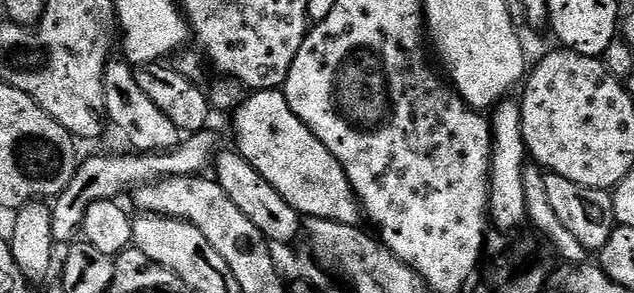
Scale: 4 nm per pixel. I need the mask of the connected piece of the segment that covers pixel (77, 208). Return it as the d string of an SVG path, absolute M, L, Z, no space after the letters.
M206 128L198 134L190 134L180 146L168 152L128 152L129 154L105 154L102 158L89 158L86 162L84 159L78 165L71 184L63 188L59 197L52 199L54 243L72 243L82 233L87 208L96 202L116 199L120 190L128 191L130 188L147 186L150 182L162 182L164 178L204 175L219 149L217 138L211 131Z

